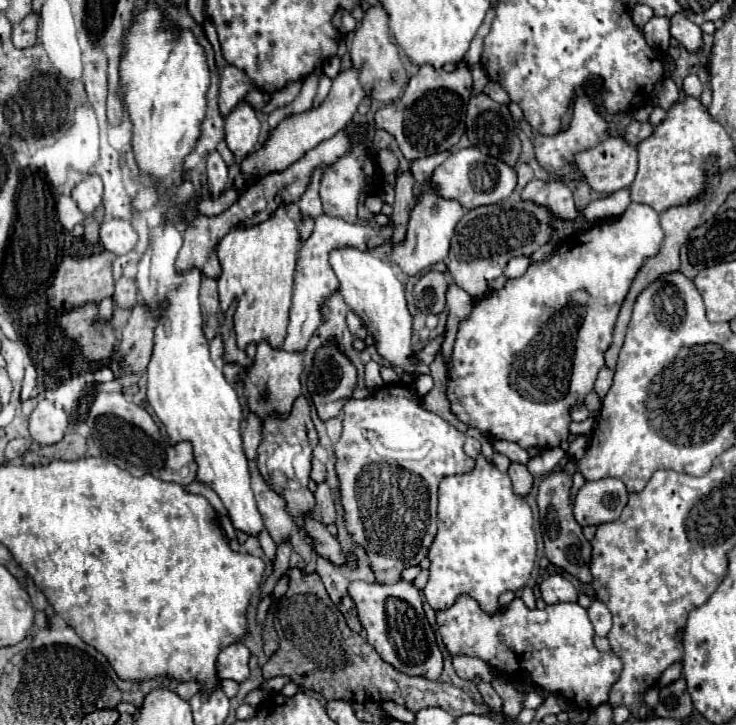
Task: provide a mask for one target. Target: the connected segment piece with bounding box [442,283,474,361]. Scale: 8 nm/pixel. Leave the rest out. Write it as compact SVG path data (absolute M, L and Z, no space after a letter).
M456 283L450 285L446 299L448 299L448 321L446 321L444 343L442 343L444 361L450 359L454 337L456 337L456 331L458 331L460 321L464 321L468 317L468 313L472 311L472 305L474 305L472 297L468 297L468 293L464 293L464 289L460 289Z

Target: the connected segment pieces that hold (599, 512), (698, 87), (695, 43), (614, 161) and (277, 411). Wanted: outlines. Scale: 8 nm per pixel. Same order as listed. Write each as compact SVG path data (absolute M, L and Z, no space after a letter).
M620 479L588 481L576 495L574 517L582 527L610 523L620 517L626 503L628 491Z
M688 75L688 77L684 79L684 83L682 83L682 89L684 89L684 93L686 93L688 97L700 97L700 93L702 93L702 83L700 83L700 79L698 79L696 75Z
M674 15L672 17L672 27L670 33L674 39L680 41L680 45L686 47L688 53L700 53L704 47L704 39L702 39L702 29L692 23L690 19L686 19L684 15Z
M610 137L584 153L576 153L574 165L584 173L594 191L610 195L632 185L638 169L638 153L622 137Z
M266 341L258 343L258 351L254 363L248 369L248 377L244 379L244 397L248 411L258 419L266 419L268 415L288 417L292 403L300 395L300 373L304 369L304 353L288 353L284 349L272 349Z

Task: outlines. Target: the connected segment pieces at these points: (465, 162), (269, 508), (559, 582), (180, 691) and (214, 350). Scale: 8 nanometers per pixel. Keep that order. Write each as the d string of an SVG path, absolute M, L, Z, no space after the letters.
M468 147L452 153L440 167L436 167L432 173L432 181L436 183L436 189L442 197L456 199L462 207L472 209L506 199L516 189L518 179L516 171L510 165L504 165L504 161L496 161L496 157L488 157L476 147Z
M250 461L250 473L252 473L252 491L254 491L254 497L258 503L258 511L264 519L264 525L266 525L270 537L274 539L276 545L286 543L297 525L295 521L292 521L292 517L284 505L284 499L262 479L262 475L258 473L256 461Z
M550 575L548 579L544 579L540 585L540 593L548 605L562 603L562 601L568 601L568 603L578 601L578 589L562 575Z
M190 681L190 683L178 683L178 685L172 685L172 689L174 689L174 693L176 693L180 699L188 701L194 693L198 693L198 691L200 691L200 685Z
M216 335L216 337L210 341L210 355L212 355L212 361L214 361L214 363L220 363L222 353L224 353L224 341L222 341L222 335Z

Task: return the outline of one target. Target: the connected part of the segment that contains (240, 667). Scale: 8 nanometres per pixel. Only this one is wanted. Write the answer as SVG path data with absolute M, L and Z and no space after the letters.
M234 643L226 647L218 655L218 677L220 679L234 679L242 683L250 676L250 651L244 643Z

